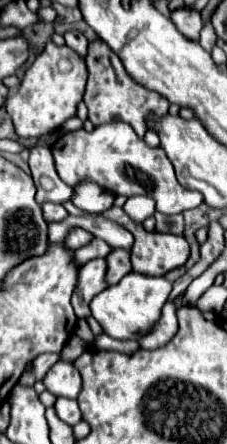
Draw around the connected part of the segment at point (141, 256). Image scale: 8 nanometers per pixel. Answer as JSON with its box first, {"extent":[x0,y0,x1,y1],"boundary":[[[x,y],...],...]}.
{"extent":[101,208,189,276],"boundary":[[[109,208],[101,212],[101,216],[119,222],[133,234],[135,242],[131,248],[131,264],[135,272],[163,276],[165,272],[185,264],[189,256],[189,244],[183,236],[171,232],[147,232],[141,224],[131,222],[121,208]]]}

